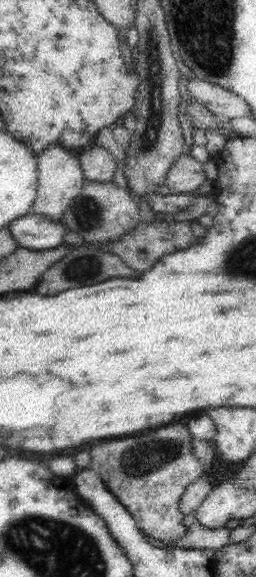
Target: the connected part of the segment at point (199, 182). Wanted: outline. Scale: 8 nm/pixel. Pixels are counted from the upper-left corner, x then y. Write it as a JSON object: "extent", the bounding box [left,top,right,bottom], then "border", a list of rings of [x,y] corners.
{"extent":[166,154,209,194],"border":[[[189,154],[178,157],[166,176],[166,186],[170,188],[171,194],[189,193],[209,187],[202,165]]]}

